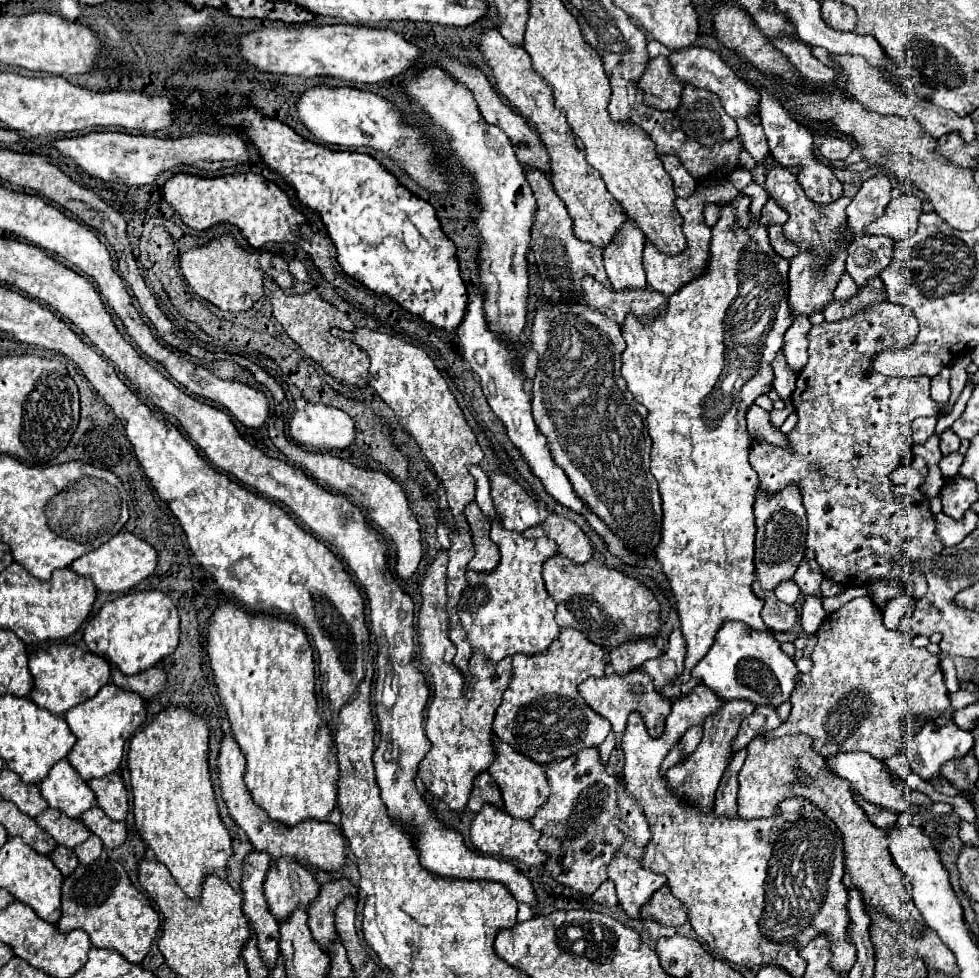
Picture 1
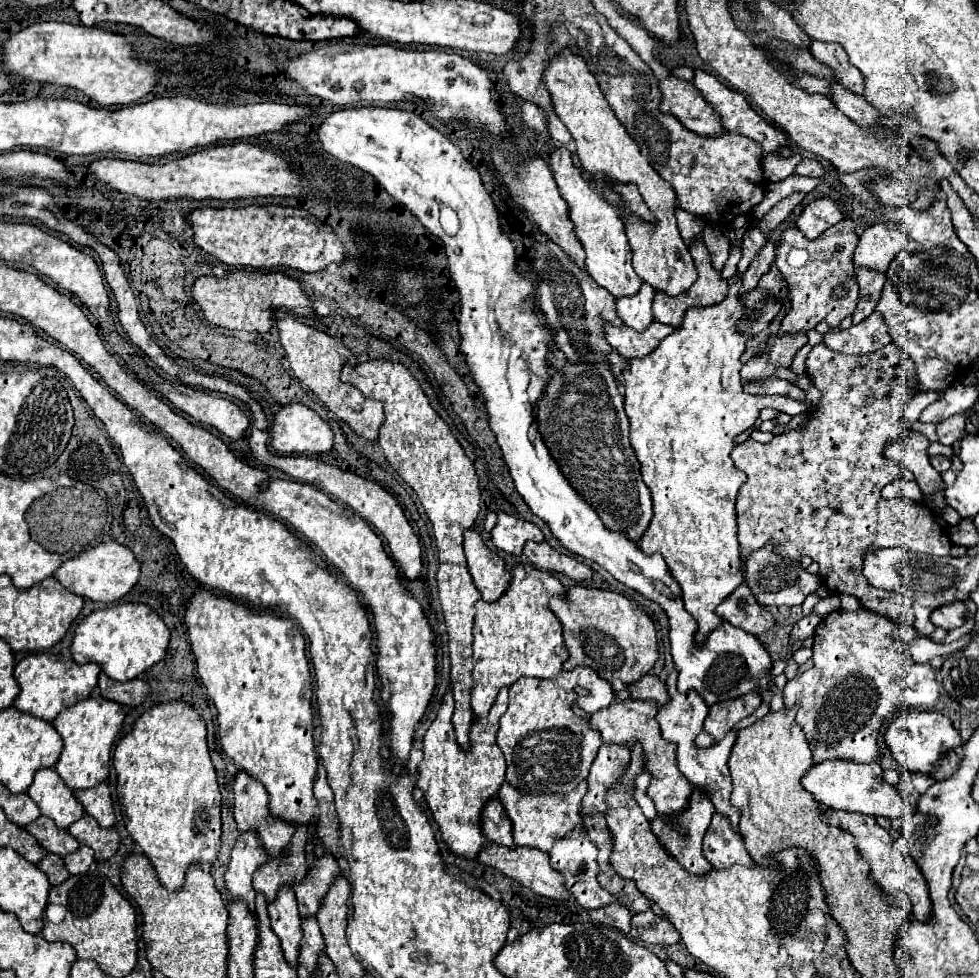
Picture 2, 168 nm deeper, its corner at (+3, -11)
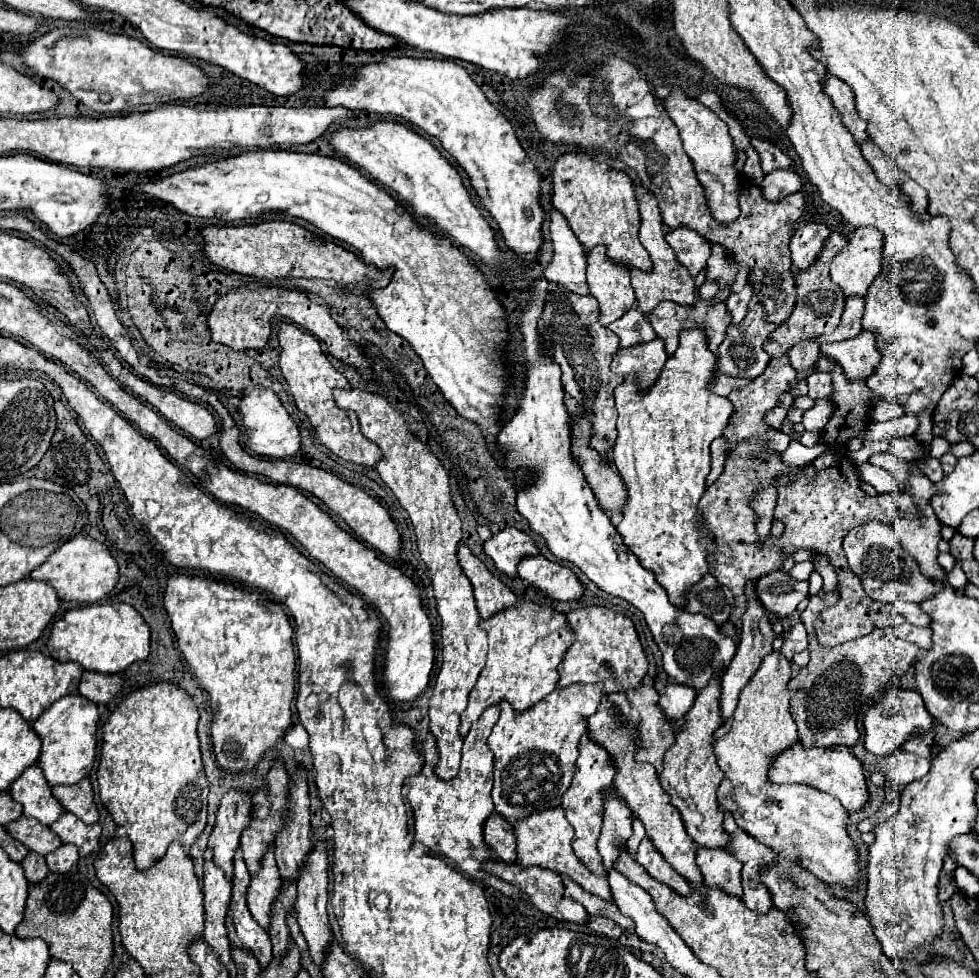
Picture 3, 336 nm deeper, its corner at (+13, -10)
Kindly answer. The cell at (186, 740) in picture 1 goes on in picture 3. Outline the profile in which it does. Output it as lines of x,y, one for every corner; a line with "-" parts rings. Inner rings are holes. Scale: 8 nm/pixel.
152,684
132,692
114,714
106,720
102,732
102,750
98,766
100,800
108,808
114,822
126,828
134,846
134,862
138,870
148,870
168,850
172,842
180,842
188,852
206,826
208,816
208,782
196,736
198,710
192,698
174,684

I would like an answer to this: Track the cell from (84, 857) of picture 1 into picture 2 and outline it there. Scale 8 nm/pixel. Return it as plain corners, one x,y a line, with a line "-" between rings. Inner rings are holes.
80,845
74,853
64,857
64,865
66,865
70,875
86,873
92,863
94,863
94,851
90,847
86,847
86,845

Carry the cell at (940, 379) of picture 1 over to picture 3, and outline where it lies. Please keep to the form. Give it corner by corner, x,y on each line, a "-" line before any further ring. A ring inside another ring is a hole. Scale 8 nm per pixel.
878,402
878,404
874,406
874,410
872,410
872,420
876,420
876,422
886,422
886,420
890,420
890,418
900,416
902,412
904,412
904,410
902,410
902,406
898,406
898,404

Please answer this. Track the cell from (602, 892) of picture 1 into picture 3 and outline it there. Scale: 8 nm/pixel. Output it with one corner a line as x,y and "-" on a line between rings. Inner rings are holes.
590,916
588,926
598,932
598,934
606,934
610,938
618,938
622,934
622,928
618,924
614,924
614,920
604,918
604,916

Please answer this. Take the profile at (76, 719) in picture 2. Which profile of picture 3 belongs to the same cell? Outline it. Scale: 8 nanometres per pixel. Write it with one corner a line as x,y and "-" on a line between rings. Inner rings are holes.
68,694
54,702
42,716
32,724
32,728
42,738
42,752
38,758
40,768
44,770
50,786
66,784
72,786
90,774
96,758
96,730
98,730
100,712
94,702
88,702
80,694

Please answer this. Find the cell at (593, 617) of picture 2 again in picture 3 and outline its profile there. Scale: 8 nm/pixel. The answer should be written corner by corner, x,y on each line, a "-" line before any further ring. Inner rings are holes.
582,606
570,610
566,616
576,634
576,642
568,648
558,668
558,686
568,686
586,680
602,680
606,694
610,694
616,690
636,688
642,682
648,670
648,660
638,640
636,628
628,616
604,606

